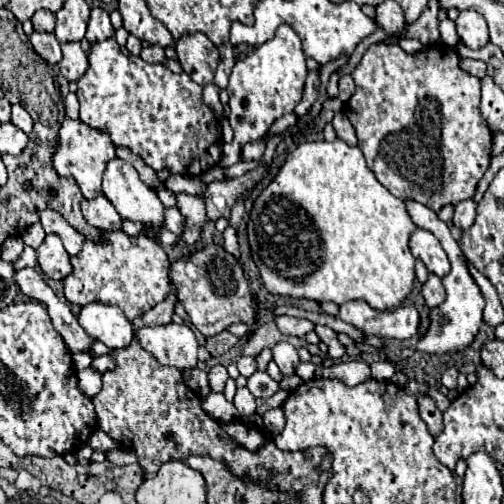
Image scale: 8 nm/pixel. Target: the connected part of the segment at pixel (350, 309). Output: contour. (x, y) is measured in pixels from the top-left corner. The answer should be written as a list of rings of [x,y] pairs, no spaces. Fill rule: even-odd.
[[[360,300],[342,304],[338,316],[344,322],[360,328],[368,336],[398,338],[398,340],[414,336],[420,324],[420,316],[414,306],[398,306],[396,310],[380,312]]]

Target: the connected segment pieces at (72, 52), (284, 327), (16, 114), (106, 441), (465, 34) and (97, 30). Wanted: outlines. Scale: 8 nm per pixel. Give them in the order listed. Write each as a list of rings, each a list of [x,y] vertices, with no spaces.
[[[68,42],[62,46],[64,58],[60,62],[60,72],[68,80],[80,80],[88,70],[88,56],[82,50],[80,42]]]
[[[278,316],[276,318],[278,328],[288,336],[306,336],[314,330],[314,324],[306,318],[294,318],[294,316]]]
[[[14,104],[12,106],[12,124],[16,124],[20,130],[24,130],[26,134],[32,130],[32,118],[30,114],[24,110],[24,106]]]
[[[96,430],[96,432],[90,436],[88,446],[90,446],[92,450],[98,450],[98,452],[108,452],[108,450],[116,448],[116,442],[114,442],[110,436],[106,436],[102,430]]]
[[[462,10],[460,12],[460,16],[456,20],[456,32],[458,32],[458,38],[470,50],[480,50],[482,46],[486,46],[490,42],[486,20],[476,10]]]
[[[92,8],[88,30],[86,30],[86,40],[88,42],[102,42],[102,40],[110,38],[112,34],[114,34],[114,28],[110,24],[108,12],[104,12],[102,8]]]

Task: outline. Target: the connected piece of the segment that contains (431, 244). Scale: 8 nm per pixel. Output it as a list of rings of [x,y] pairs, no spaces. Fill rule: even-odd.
[[[416,230],[414,236],[410,238],[410,250],[414,254],[414,258],[422,260],[426,264],[426,268],[430,272],[434,272],[436,276],[444,278],[450,270],[450,262],[446,252],[440,246],[440,240],[428,232],[428,230]]]

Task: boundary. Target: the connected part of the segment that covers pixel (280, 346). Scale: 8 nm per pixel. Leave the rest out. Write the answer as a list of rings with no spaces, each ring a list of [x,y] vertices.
[[[278,342],[272,348],[272,354],[274,354],[274,362],[278,364],[278,368],[280,368],[280,372],[284,376],[290,376],[294,372],[294,368],[300,364],[296,348],[292,344],[288,344],[288,342]]]

